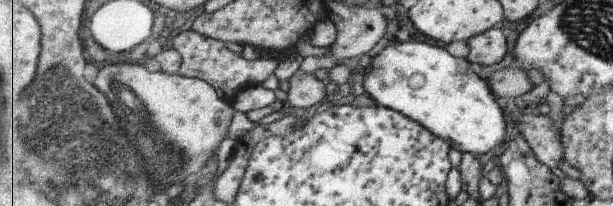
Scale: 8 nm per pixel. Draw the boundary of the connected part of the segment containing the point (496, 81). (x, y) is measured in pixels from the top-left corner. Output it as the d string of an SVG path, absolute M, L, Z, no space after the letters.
M510 68L503 72L496 72L487 82L498 99L512 97L516 101L519 100L522 95L530 93L530 91L536 87L536 85L530 81L528 73L522 71L520 68Z

